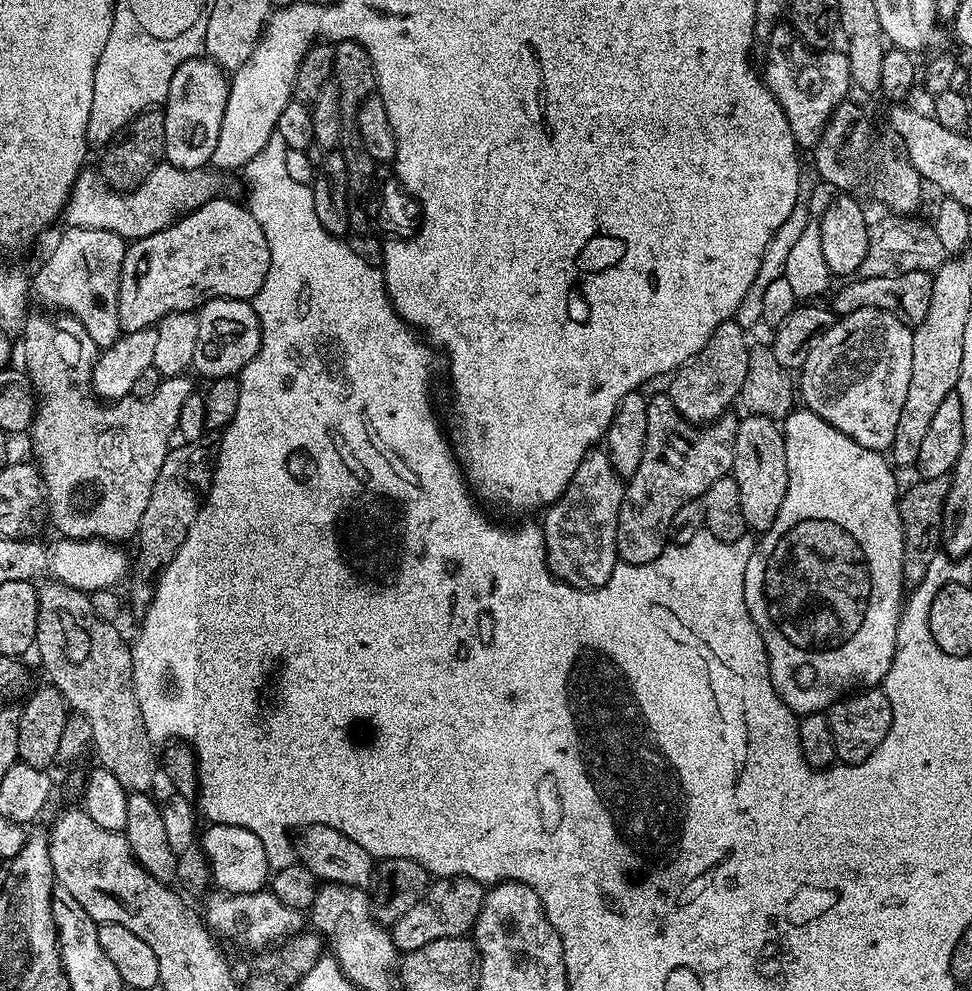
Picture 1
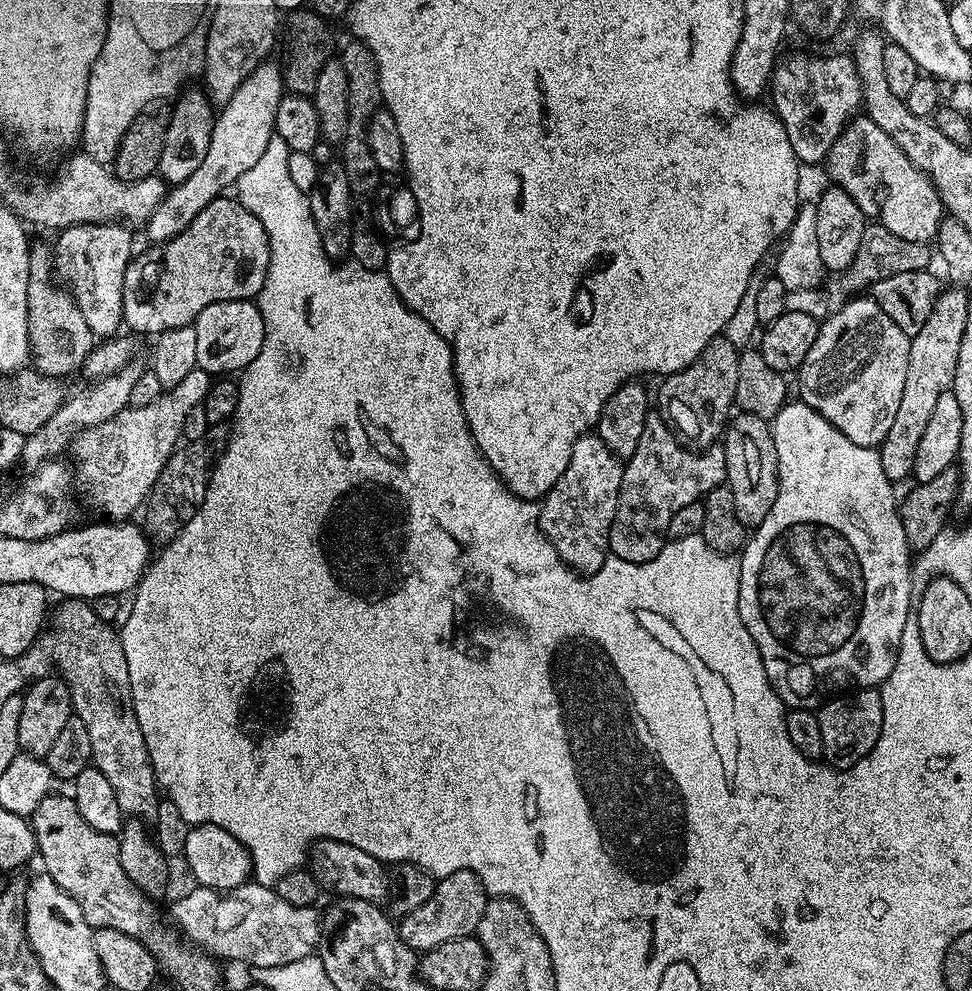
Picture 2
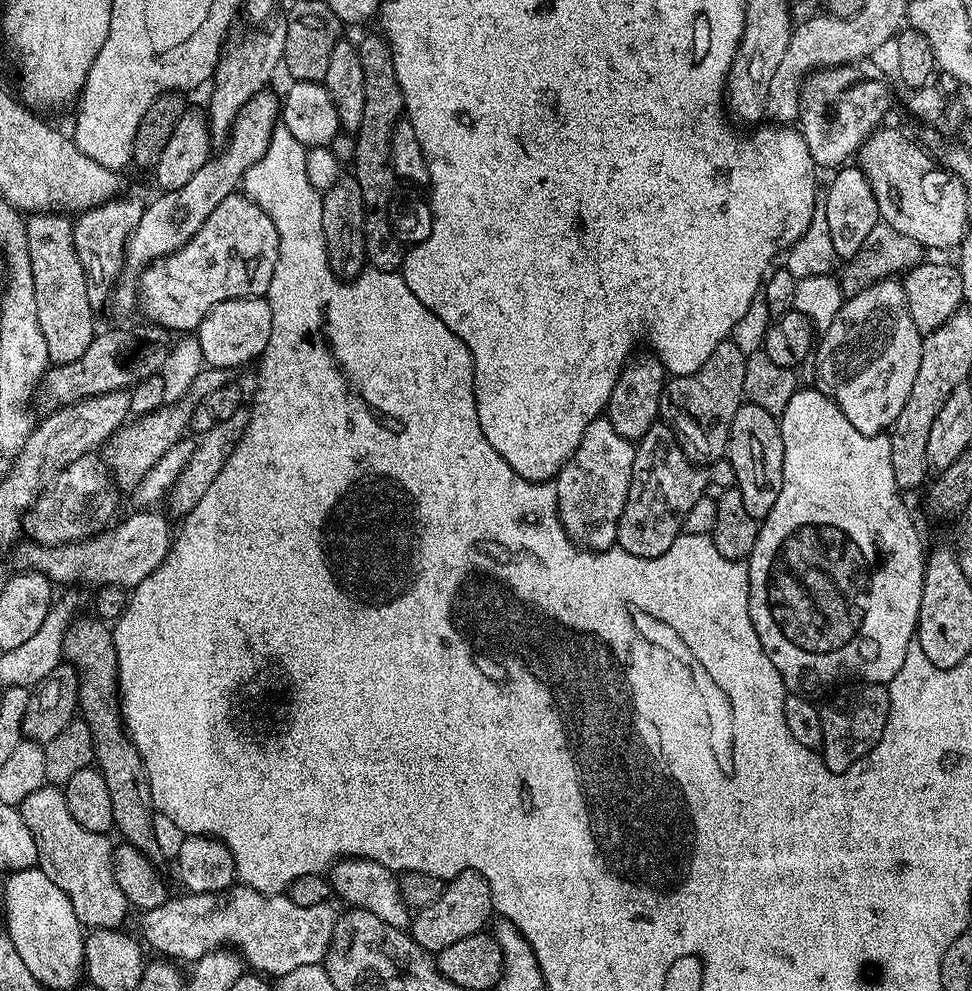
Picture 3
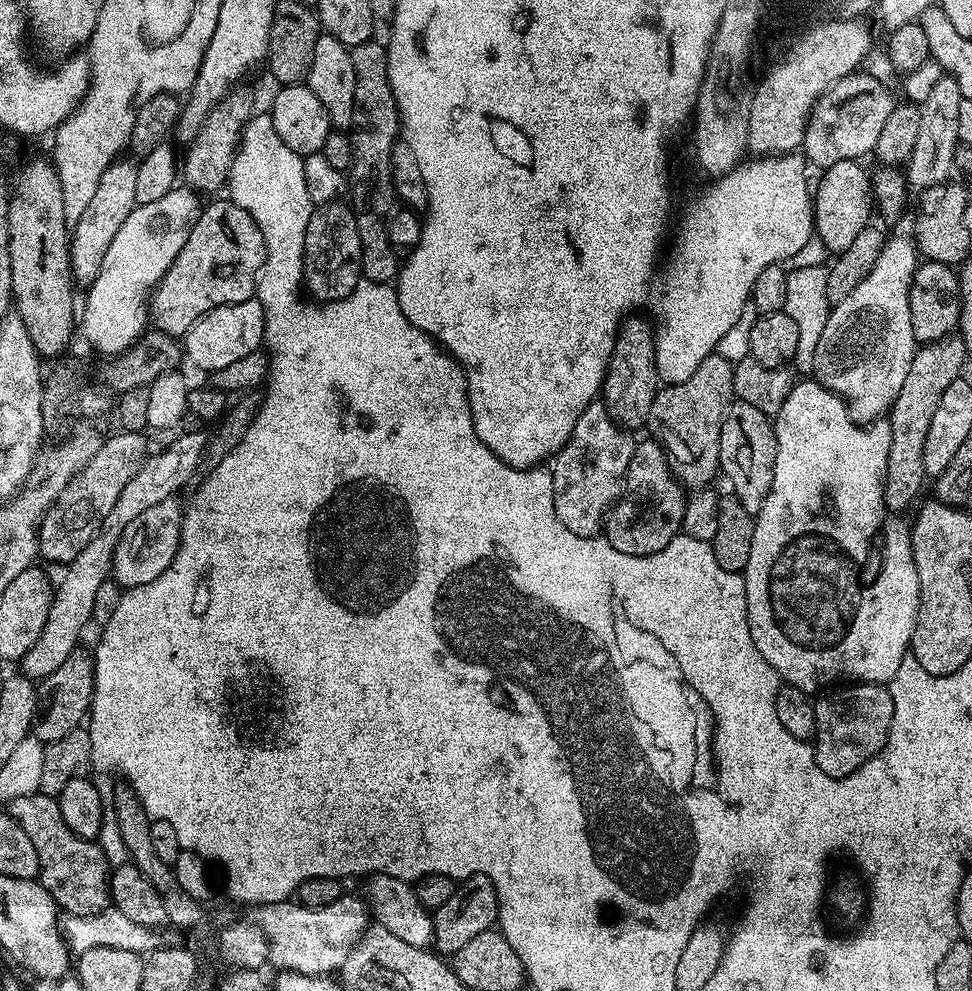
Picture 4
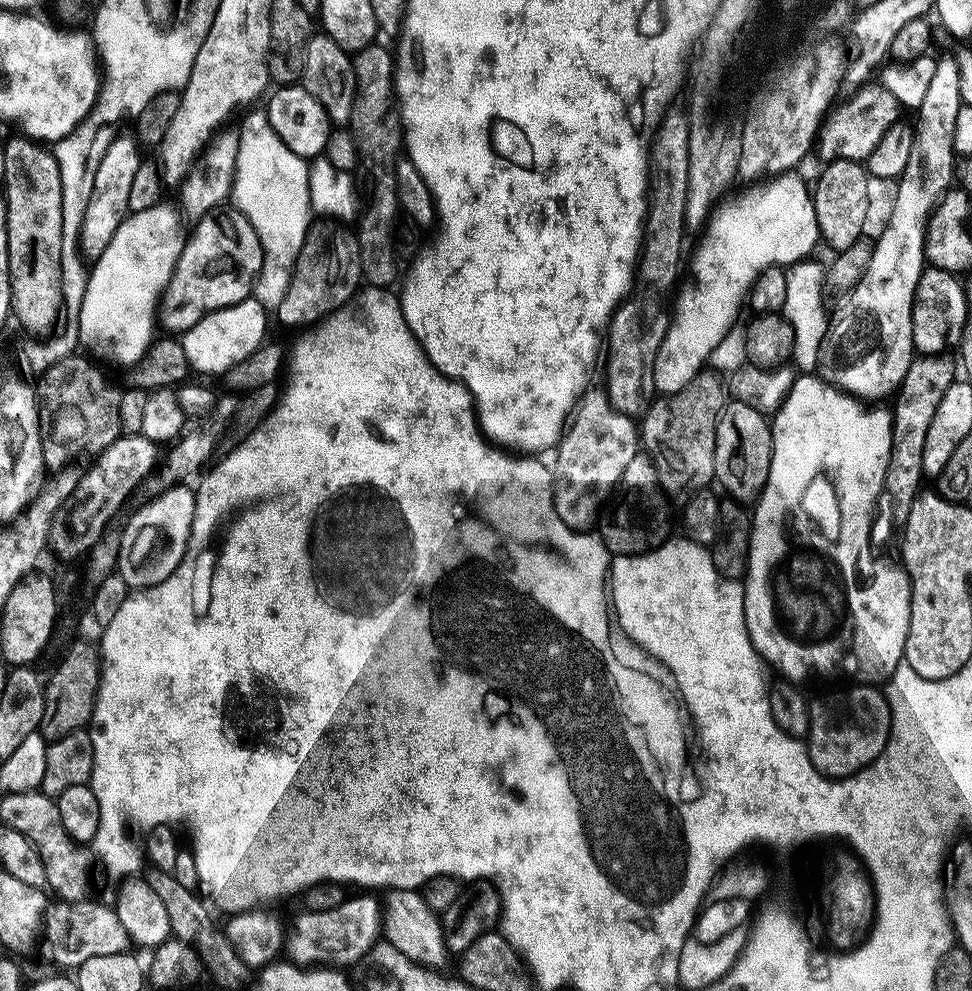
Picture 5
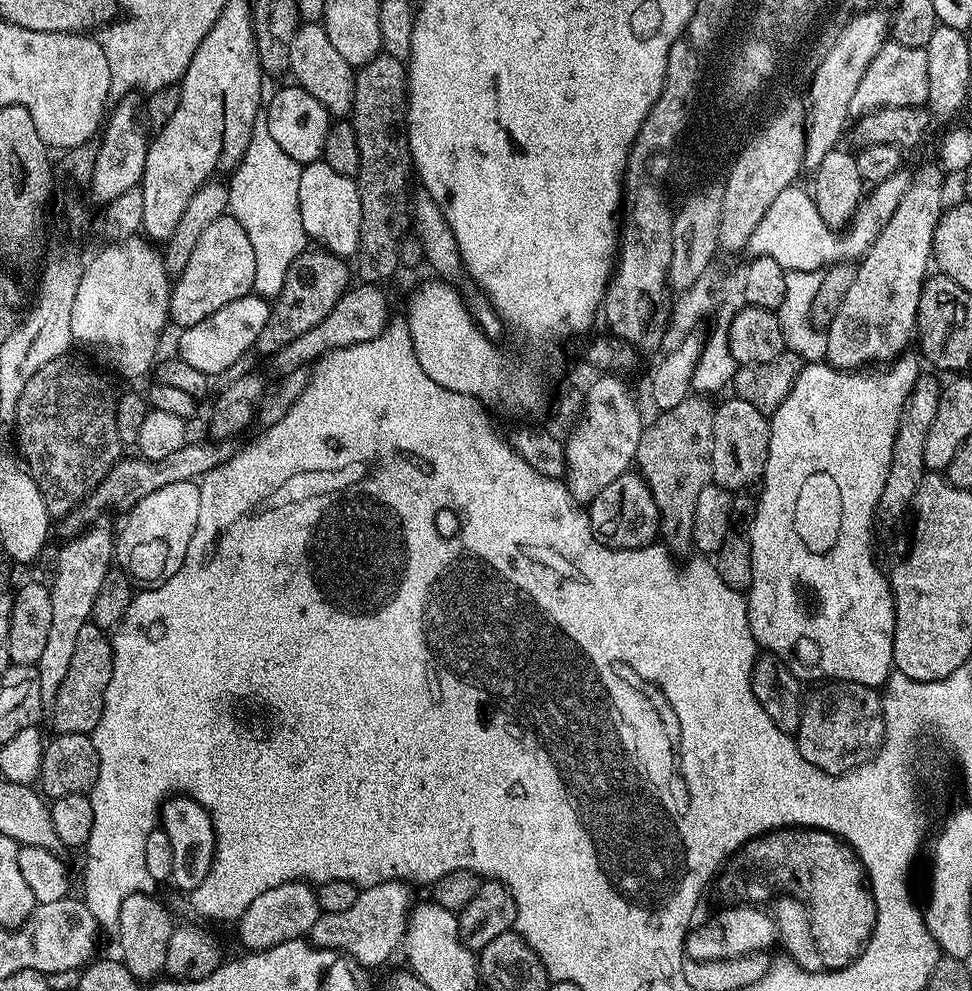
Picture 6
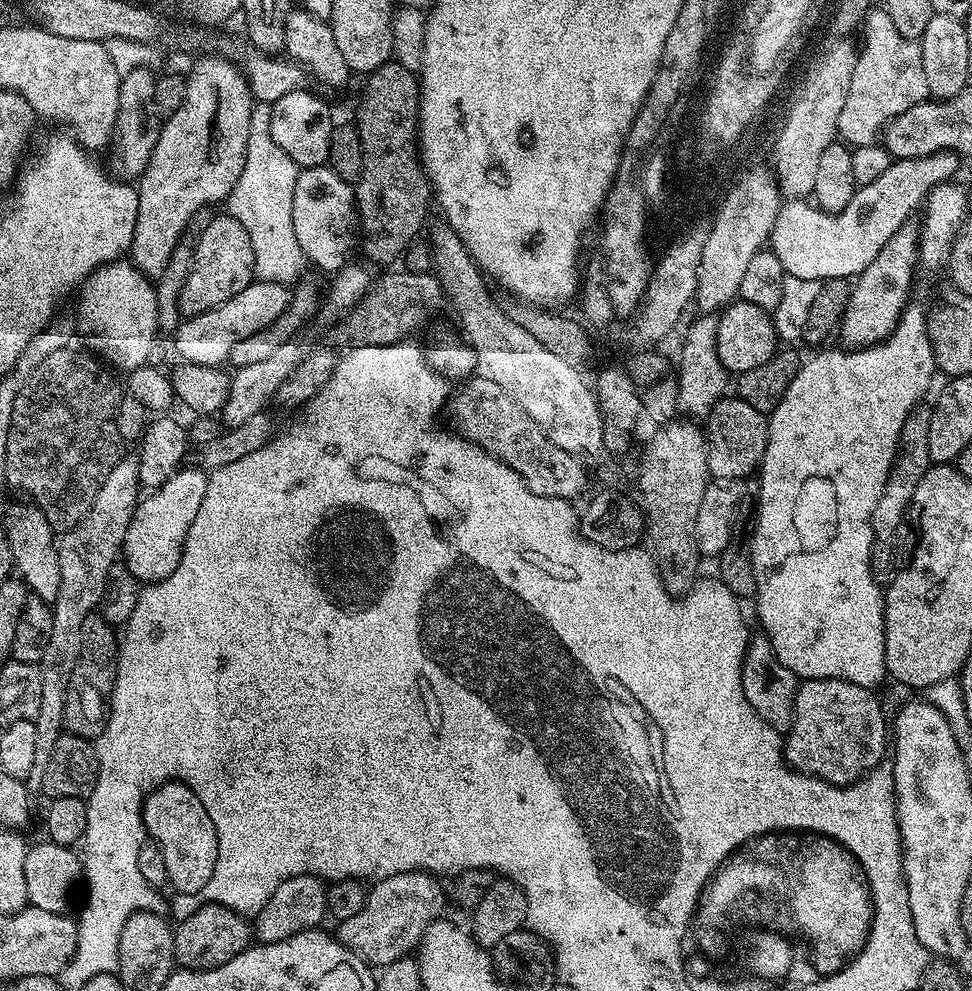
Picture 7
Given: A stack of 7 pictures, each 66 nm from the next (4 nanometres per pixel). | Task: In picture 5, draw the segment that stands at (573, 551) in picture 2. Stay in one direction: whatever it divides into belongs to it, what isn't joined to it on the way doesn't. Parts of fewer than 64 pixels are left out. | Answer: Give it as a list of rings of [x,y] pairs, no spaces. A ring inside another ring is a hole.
[[[603,387],[586,388],[554,454],[552,497],[556,502],[556,513],[571,528],[587,529],[588,523],[597,519],[605,500],[619,485],[626,466],[639,450],[637,423],[614,408]]]

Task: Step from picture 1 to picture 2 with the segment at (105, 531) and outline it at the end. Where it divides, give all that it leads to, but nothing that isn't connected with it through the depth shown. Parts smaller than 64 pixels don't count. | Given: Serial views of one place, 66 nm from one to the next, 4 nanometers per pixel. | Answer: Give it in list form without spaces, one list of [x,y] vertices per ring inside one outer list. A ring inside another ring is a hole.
[[[33,247],[30,251],[28,337],[32,347],[31,363],[36,371],[47,376],[68,378],[71,372],[79,373],[94,347],[94,337],[90,326],[86,326],[86,318],[82,318],[82,310],[78,310],[67,288],[54,279],[54,260],[49,249],[47,252]],[[195,368],[178,382],[178,386],[161,391],[161,396],[156,396],[153,400],[148,400],[145,404],[137,403],[135,406],[123,408],[114,418],[102,422],[93,428],[87,428],[81,432],[70,445],[70,457],[76,463],[74,468],[74,480],[80,483],[80,488],[84,491],[84,496],[88,499],[88,504],[96,512],[101,512],[101,517],[112,522],[124,522],[136,511],[138,513],[145,507],[148,497],[152,493],[152,488],[158,482],[166,462],[171,458],[181,443],[181,432],[186,414],[194,407],[203,405],[204,395],[212,389],[214,380],[206,369]]]

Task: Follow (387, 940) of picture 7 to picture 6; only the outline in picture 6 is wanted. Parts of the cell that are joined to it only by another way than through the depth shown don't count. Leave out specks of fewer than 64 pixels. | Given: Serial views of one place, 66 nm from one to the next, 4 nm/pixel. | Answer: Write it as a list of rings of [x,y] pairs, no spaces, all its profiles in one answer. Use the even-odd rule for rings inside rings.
[[[387,880],[363,889],[350,910],[342,910],[340,914],[321,914],[312,927],[311,943],[318,948],[336,949],[364,970],[386,963],[403,945],[408,917],[414,907],[411,890],[403,880]]]

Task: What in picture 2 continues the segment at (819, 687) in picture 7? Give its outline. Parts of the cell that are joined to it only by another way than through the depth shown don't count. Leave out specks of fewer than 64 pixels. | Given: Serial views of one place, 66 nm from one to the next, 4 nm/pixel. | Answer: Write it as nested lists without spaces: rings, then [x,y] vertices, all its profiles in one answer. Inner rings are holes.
[[[875,687],[860,688],[855,691],[849,696],[837,695],[832,698],[837,698],[837,700],[829,699],[827,702],[821,703],[816,712],[818,726],[822,726],[823,759],[831,767],[838,769],[852,768],[862,758],[866,758],[866,754],[870,754],[870,750],[874,750],[874,746],[882,734],[884,707],[879,691]]]

